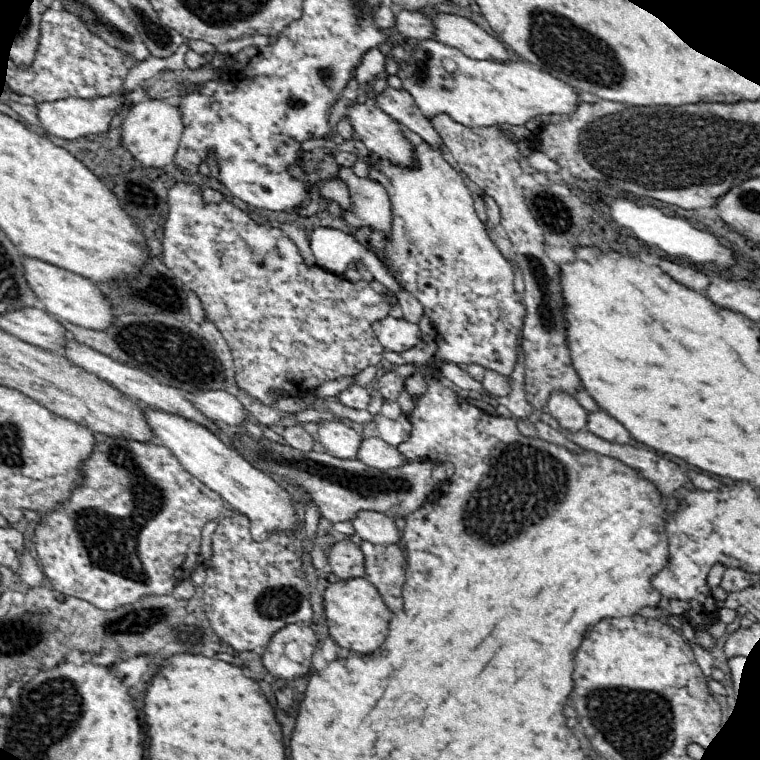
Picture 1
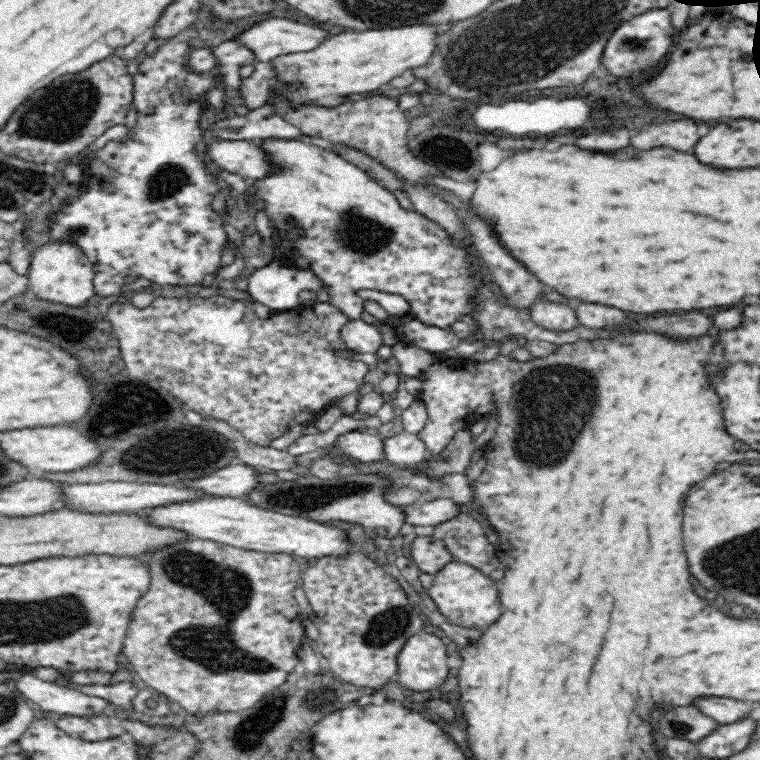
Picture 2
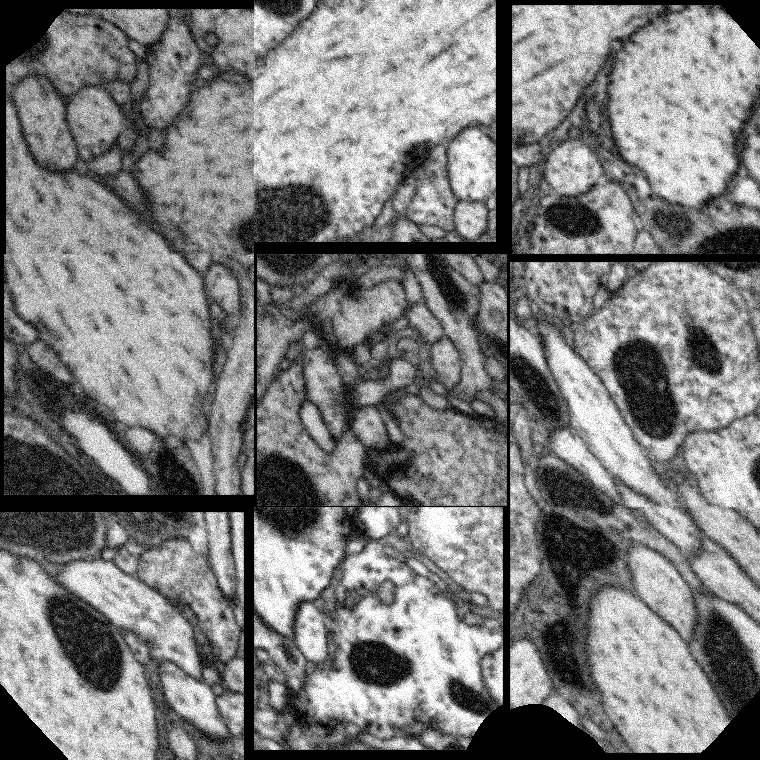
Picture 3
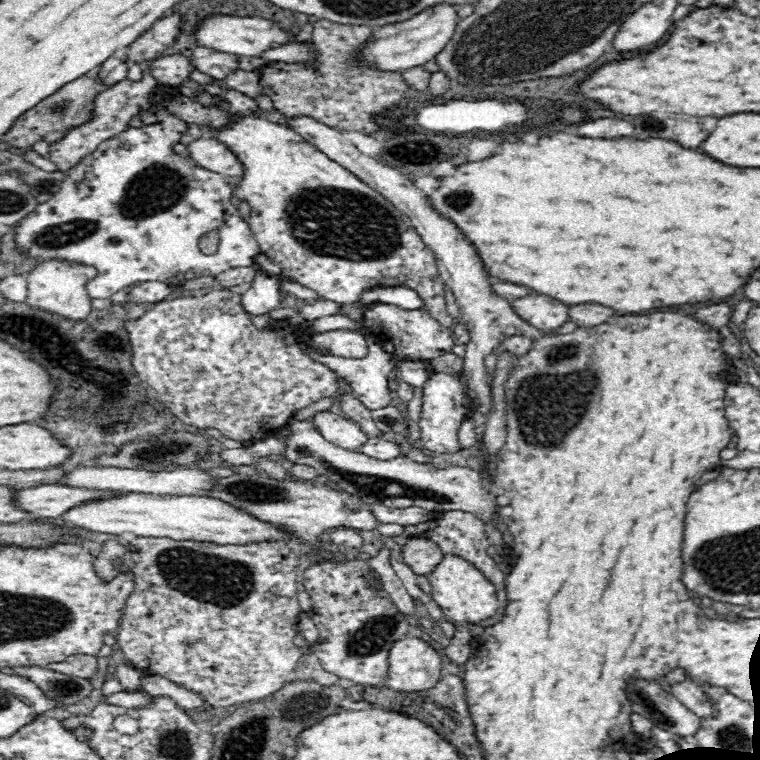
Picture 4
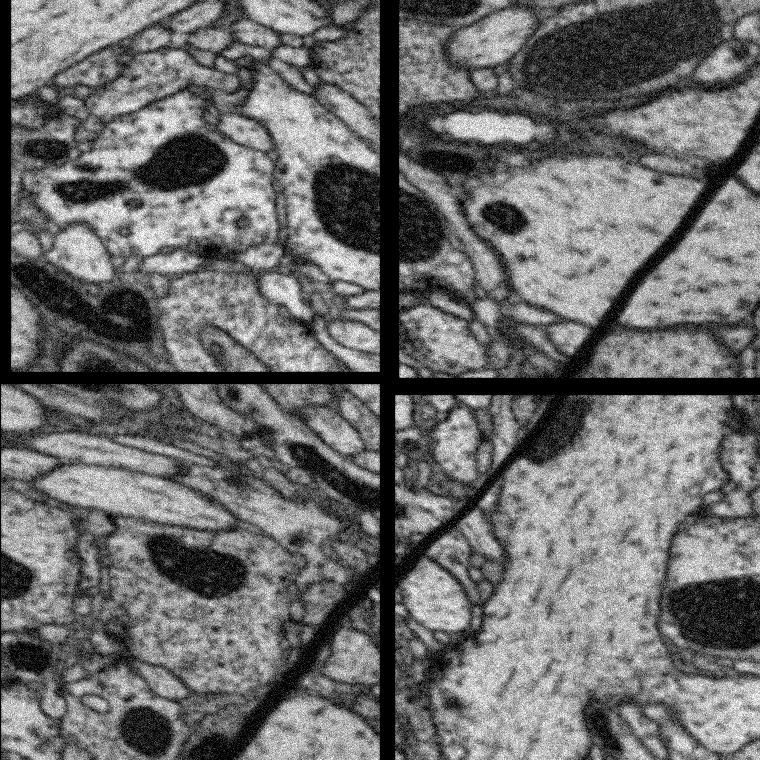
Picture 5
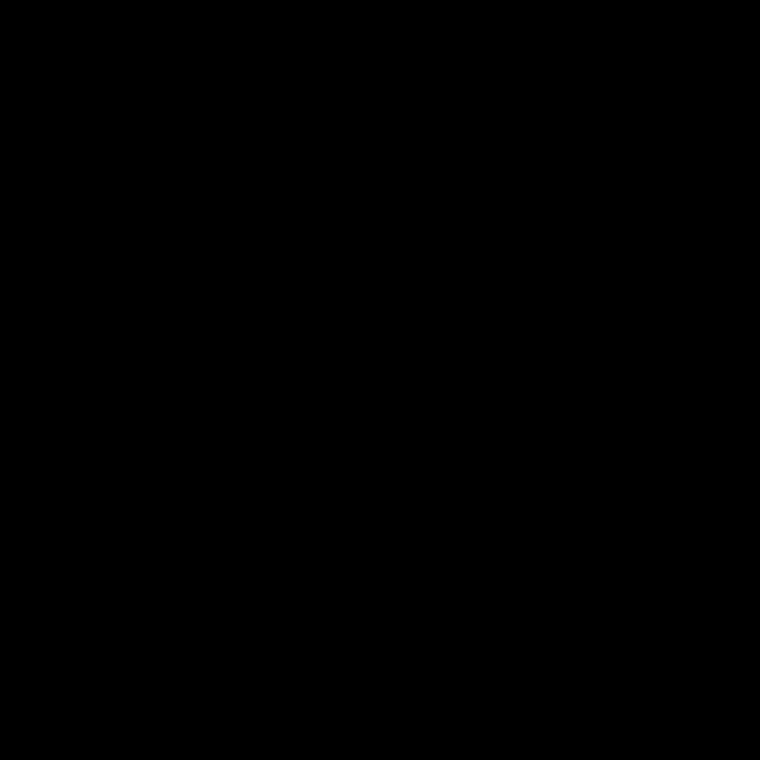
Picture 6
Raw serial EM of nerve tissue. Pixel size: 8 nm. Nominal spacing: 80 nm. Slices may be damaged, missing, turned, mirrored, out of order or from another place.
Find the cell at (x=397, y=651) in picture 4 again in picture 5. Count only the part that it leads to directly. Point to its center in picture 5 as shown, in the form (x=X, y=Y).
(x=354, y=659)

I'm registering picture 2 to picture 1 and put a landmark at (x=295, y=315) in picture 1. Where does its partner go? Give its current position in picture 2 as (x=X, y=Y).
(x=275, y=362)

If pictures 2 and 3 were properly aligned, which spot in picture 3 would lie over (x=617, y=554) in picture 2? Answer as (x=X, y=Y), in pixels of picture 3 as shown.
(x=343, y=75)

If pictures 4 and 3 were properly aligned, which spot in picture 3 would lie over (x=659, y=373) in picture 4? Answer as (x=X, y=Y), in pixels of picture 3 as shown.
(x=196, y=184)

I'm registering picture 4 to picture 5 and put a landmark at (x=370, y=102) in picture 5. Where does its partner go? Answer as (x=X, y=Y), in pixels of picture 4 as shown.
(x=321, y=112)

